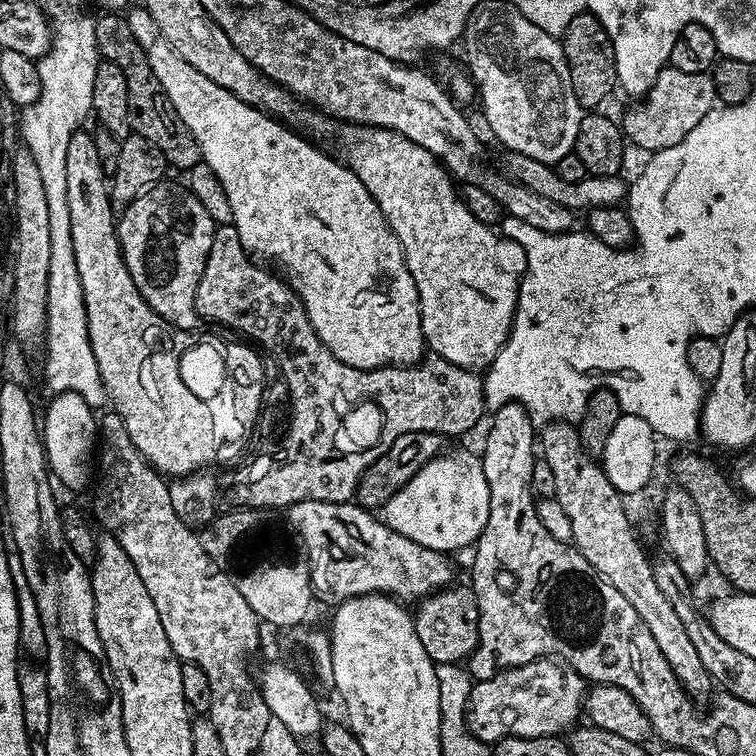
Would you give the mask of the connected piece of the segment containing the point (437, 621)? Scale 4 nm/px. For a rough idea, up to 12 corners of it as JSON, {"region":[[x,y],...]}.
{"region":[[471,586],[441,588],[414,612],[435,665],[467,661],[478,642]]}

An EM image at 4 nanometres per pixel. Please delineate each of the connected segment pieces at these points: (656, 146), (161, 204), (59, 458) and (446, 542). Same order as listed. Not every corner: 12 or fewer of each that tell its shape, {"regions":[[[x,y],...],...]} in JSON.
{"regions":[[[665,66],[622,122],[628,142],[676,146],[716,104],[708,72]],[[187,187],[149,188],[119,213],[145,302],[198,324],[218,225]],[[73,392],[42,412],[51,475],[80,492],[94,476],[98,416]],[[475,451],[426,462],[382,509],[395,532],[445,554],[489,514]]]}

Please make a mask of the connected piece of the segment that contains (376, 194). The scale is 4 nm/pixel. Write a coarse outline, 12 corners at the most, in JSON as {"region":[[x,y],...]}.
{"region":[[345,128],[420,295],[425,345],[487,369],[522,246],[389,128]]}

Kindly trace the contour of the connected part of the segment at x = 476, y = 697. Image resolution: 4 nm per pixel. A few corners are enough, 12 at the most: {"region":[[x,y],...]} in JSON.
{"region":[[541,658],[477,680],[468,728],[491,746],[555,736],[581,718],[586,681]]}

